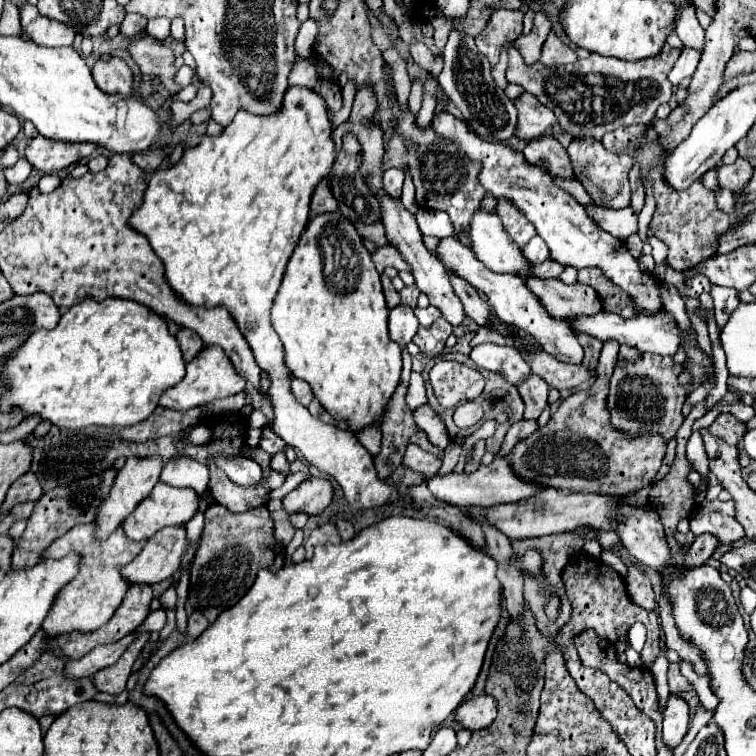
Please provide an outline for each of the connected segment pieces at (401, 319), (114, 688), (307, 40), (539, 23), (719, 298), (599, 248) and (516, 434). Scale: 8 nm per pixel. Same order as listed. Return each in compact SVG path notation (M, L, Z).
M398 304L396 308L392 308L392 314L388 318L388 328L392 328L390 338L396 344L400 344L400 348L404 348L418 330L418 320L414 318L412 308L406 304Z
M140 632L136 636L136 640L126 648L126 652L120 656L120 660L114 666L104 668L98 674L94 674L92 680L94 680L96 690L106 692L106 694L112 694L112 696L114 694L120 694L124 690L126 680L128 680L128 676L132 672L132 666L134 666L136 658L138 658L142 646L148 642L148 638L150 638L148 632Z
M307 19L302 23L298 36L295 40L295 50L301 58L307 59L311 55L313 51L311 49L313 48L319 27L320 21L316 19Z
M538 12L534 18L532 32L524 38L516 38L514 48L518 48L518 52L522 54L526 66L532 66L540 60L540 50L542 50L542 44L546 40L548 32L550 32L550 20L548 20L548 16Z
M712 286L712 298L714 298L714 316L716 316L716 324L722 330L724 324L728 322L730 314L738 308L740 300L738 300L738 292L734 288L720 288L720 286Z
M440 114L434 118L434 130L442 138L450 138L452 142L458 142L462 150L468 154L468 158L474 158L482 162L480 172L480 184L492 192L496 198L508 198L514 202L526 218L534 224L538 236L546 242L550 248L550 258L558 264L574 266L578 270L582 268L598 268L602 274L616 284L634 304L634 308L640 314L654 316L662 310L662 298L660 298L660 280L656 280L652 274L646 274L640 270L638 260L628 252L626 244L604 230L600 230L588 216L584 206L580 206L568 192L558 188L552 178L542 172L540 168L528 164L520 152L506 144L494 144L486 142L484 138L478 138L472 134L464 122L454 118L452 114Z
M520 420L520 422L516 422L514 426L510 426L510 430L508 430L508 434L506 434L506 440L504 440L502 450L498 452L498 456L500 456L500 458L506 458L506 456L512 452L512 448L514 448L518 442L526 440L530 434L534 434L536 428L538 428L536 422L526 422L526 420Z

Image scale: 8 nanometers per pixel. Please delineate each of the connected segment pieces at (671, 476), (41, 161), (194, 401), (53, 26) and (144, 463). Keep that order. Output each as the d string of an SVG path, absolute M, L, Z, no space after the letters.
M700 402L700 404L696 404L696 406L692 408L692 412L684 418L684 424L680 426L680 430L678 430L678 434L676 434L676 458L674 458L674 464L670 466L670 472L668 472L656 486L652 486L652 490L650 490L650 494L654 494L654 502L660 506L660 508L658 508L658 514L660 514L660 520L662 520L662 524L664 524L666 536L674 536L674 534L676 534L676 526L678 526L678 520L680 520L680 518L688 518L688 516L692 514L692 510L694 510L692 496L690 496L692 486L690 486L690 482L686 482L686 476L688 476L688 472L692 470L690 462L686 460L686 442L688 442L688 438L690 438L690 434L692 434L692 424L694 424L698 418L702 418L704 414L706 414L704 402Z
M40 134L26 146L26 160L44 174L54 174L66 166L88 158L96 148L90 144L68 144L68 142L46 142Z
M208 346L206 350L202 350L198 354L198 358L194 358L186 366L186 376L182 378L182 382L178 382L172 388L168 388L166 392L162 392L158 406L172 408L172 410L190 410L190 408L202 406L202 404L210 404L218 398L228 398L238 392L244 392L244 388L246 388L246 380L242 376L238 376L230 358L226 358L226 352L220 346Z
M24 2L20 6L20 22L24 34L42 46L72 46L76 32L70 26L62 26L62 22L54 22L42 14L38 14L36 6Z
M150 456L150 458L128 458L124 468L116 474L114 484L110 488L110 494L100 502L98 512L96 512L96 528L94 528L94 538L98 542L104 542L124 520L128 514L132 514L132 510L150 494L150 490L154 488L154 484L158 482L162 472L162 464L158 456Z

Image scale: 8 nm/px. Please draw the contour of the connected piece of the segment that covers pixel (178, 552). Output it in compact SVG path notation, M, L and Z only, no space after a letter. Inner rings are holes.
M172 526L158 530L140 554L122 568L122 578L130 584L156 584L174 576L186 548L186 528Z

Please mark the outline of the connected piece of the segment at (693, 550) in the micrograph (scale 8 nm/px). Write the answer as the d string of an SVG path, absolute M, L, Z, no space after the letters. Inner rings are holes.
M702 534L694 540L694 544L690 546L686 558L684 558L684 568L698 568L698 566L704 566L710 556L714 554L716 546L718 546L718 538L712 536L712 534Z

